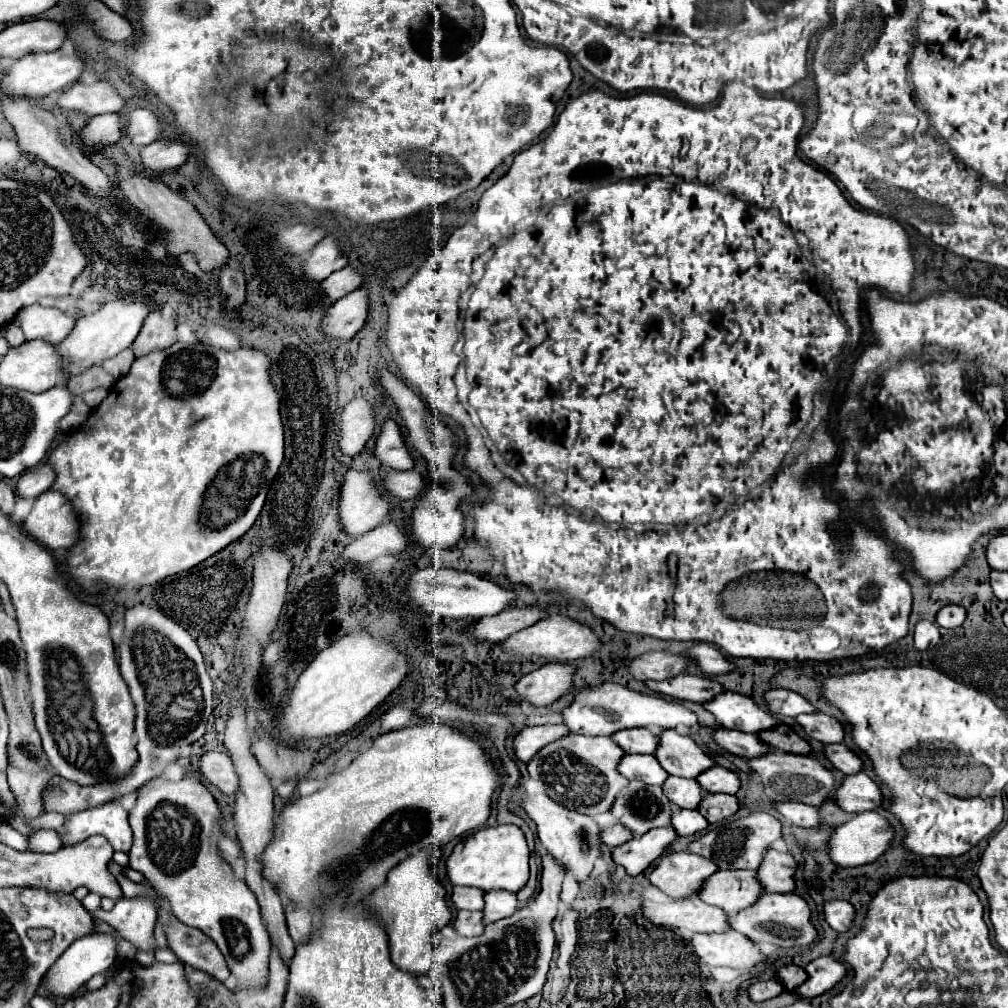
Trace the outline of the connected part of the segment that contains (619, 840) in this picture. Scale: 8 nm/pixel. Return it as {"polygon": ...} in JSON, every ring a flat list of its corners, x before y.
{"polygon":[[615,824,615,826,605,828,605,830,601,832,601,840,603,840,607,846,611,846,611,848,621,846,621,844,625,844,625,842,631,840,631,838,633,838,633,832,631,832,629,828,621,828,621,824]]}

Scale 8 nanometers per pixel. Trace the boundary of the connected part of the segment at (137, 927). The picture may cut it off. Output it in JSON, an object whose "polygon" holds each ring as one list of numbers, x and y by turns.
{"polygon":[[147,894,135,898,121,898,111,912,99,910,93,914,93,918,105,920,139,950,153,952,153,926,157,920,157,906,153,902,155,900]]}

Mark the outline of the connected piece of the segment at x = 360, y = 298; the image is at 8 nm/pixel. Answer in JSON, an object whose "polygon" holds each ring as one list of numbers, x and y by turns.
{"polygon":[[357,288,355,292,337,300,323,320,323,330,335,338,353,338,367,320,369,314,369,290]]}

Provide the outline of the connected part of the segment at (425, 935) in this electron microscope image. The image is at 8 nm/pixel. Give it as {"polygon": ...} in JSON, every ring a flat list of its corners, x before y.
{"polygon":[[421,848,417,854,399,862,387,874,381,888,375,888,367,906,377,912,389,934,391,960,397,968,413,974,425,974,433,966,433,932,447,926,453,918,445,886,433,874,435,850]]}

